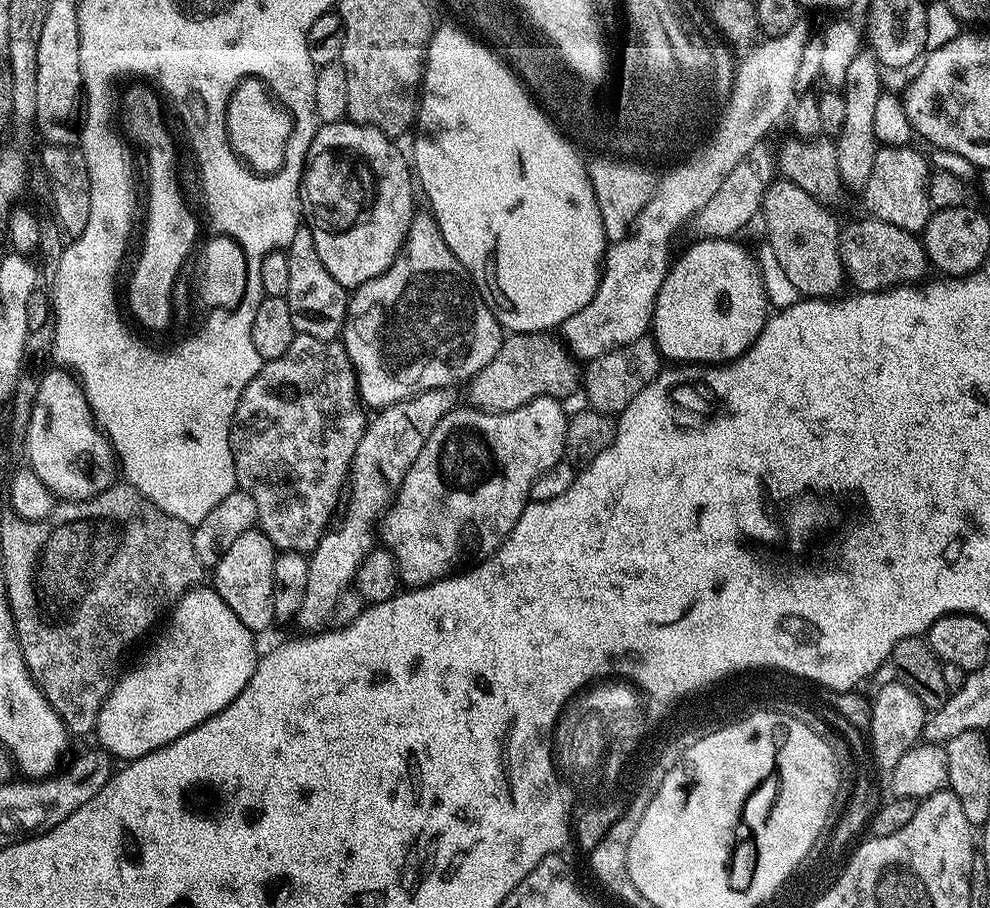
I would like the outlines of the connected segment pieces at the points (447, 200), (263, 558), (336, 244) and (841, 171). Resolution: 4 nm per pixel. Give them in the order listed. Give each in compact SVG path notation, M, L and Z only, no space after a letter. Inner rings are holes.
M437 27L428 44L428 59L424 65L424 79L414 125L416 141L412 144L412 156L410 152L414 176L418 181L419 191L421 188L428 195L427 207L442 230L442 238L446 238L446 246L454 250L454 258L462 262L462 266L472 277L472 283L479 290L480 297L488 303L489 310L495 314L500 327L509 333L556 330L574 314L581 312L598 290L606 251L604 219L598 210L598 202L585 161L583 159L580 161L579 154L571 148L573 145L561 135L557 125L542 111L541 105L529 95L516 72L487 43L484 45L471 40L463 32L465 29L460 28Z
M259 527L246 530L230 542L230 546L214 565L216 581L214 587L217 594L238 614L238 622L246 626L252 633L260 634L274 624L274 566L278 550L270 538L260 531Z
M347 119L335 120L333 124L320 124L316 129L314 138L310 142L310 150L304 159L304 177L300 180L300 207L303 219L310 234L314 234L314 246L318 249L318 258L322 258L326 270L330 270L330 275L334 277L334 282L338 282L344 288L355 290L361 288L370 278L378 278L394 262L396 255L404 247L404 239L410 230L410 222L414 215L412 208L412 188L414 192L414 176L410 171L409 161L395 148L393 141L386 134L374 130L370 126L353 124Z
M861 54L856 56L847 71L843 87L843 98L846 102L846 122L838 133L835 141L836 157L838 158L838 174L840 183L856 194L863 193L866 182L870 182L870 170L874 170L877 142L874 134L874 106L878 106L878 98L882 91L880 85L881 65L875 56Z

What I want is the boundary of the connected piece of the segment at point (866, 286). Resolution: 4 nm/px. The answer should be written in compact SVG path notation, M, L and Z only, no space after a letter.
M863 219L853 224L845 223L840 233L840 262L847 283L852 283L857 293L862 293L883 292L885 288L923 281L924 271L929 271L930 265L921 237L906 230L898 230L898 226L890 226L890 222Z

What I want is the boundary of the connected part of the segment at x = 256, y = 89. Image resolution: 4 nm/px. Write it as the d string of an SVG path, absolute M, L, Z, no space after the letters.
M245 77L232 92L227 106L228 143L236 153L254 172L259 175L271 175L284 164L285 148L289 135L292 133L292 118L281 105L280 107L270 98L271 93L263 81L255 77Z

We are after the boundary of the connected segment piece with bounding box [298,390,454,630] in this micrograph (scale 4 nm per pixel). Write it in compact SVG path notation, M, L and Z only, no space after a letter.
M448 390L419 392L402 402L379 409L373 415L376 417L367 421L352 459L350 495L346 500L348 510L344 525L337 532L326 532L310 554L306 598L302 598L298 617L298 624L304 627L301 629L320 630L331 619L334 602L353 583L362 558L366 558L366 554L374 547L373 528L378 517L400 491L410 466L414 466L414 458L422 454L422 446L426 446L426 438L430 438L434 426L438 426L440 419L454 406L451 394Z

